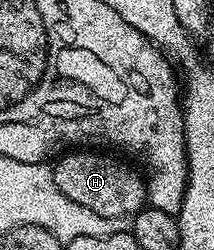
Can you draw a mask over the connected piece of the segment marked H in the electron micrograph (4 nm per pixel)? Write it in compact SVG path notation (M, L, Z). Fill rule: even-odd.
M74 149L63 154L61 156L63 159L58 164L53 164L52 167L56 189L60 189L60 193L64 193L64 197L68 197L68 201L76 201L76 205L84 205L86 208L92 209L92 213L100 213L100 217L120 217L121 215L133 217L148 203L145 178L129 162L121 163L120 160L113 159L110 155L97 155L94 151L97 150Z

